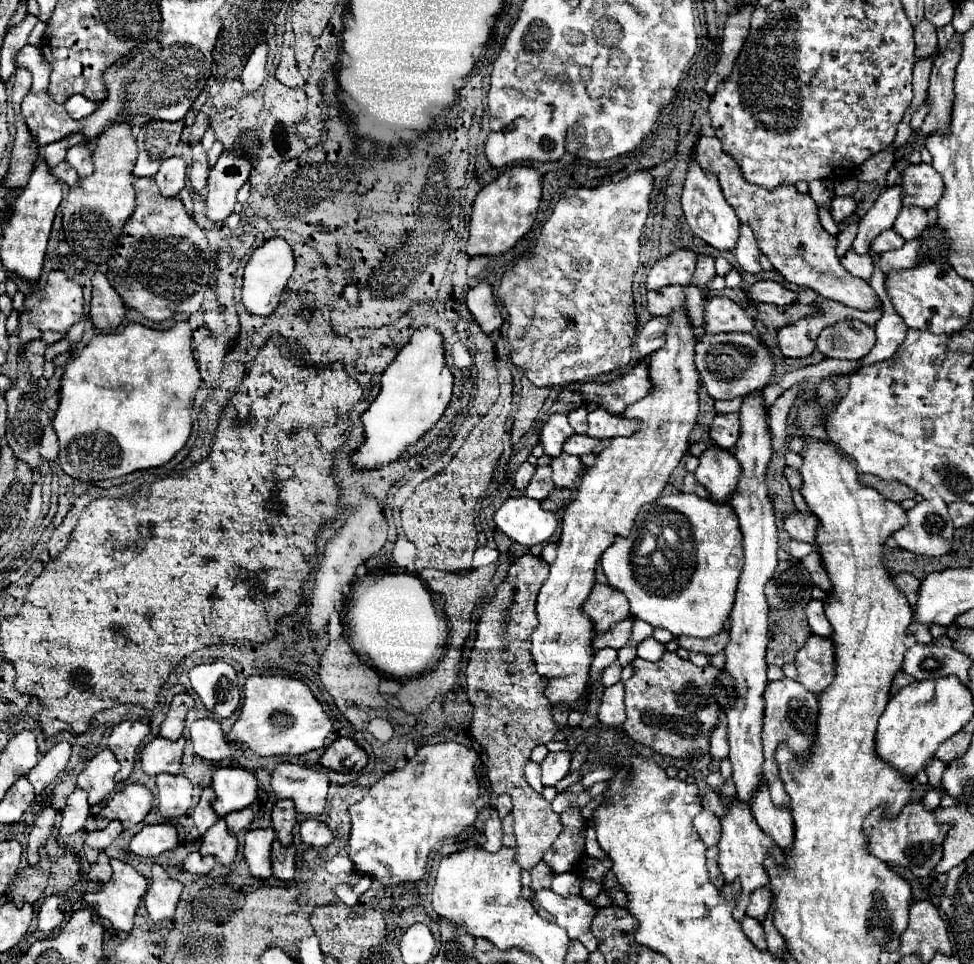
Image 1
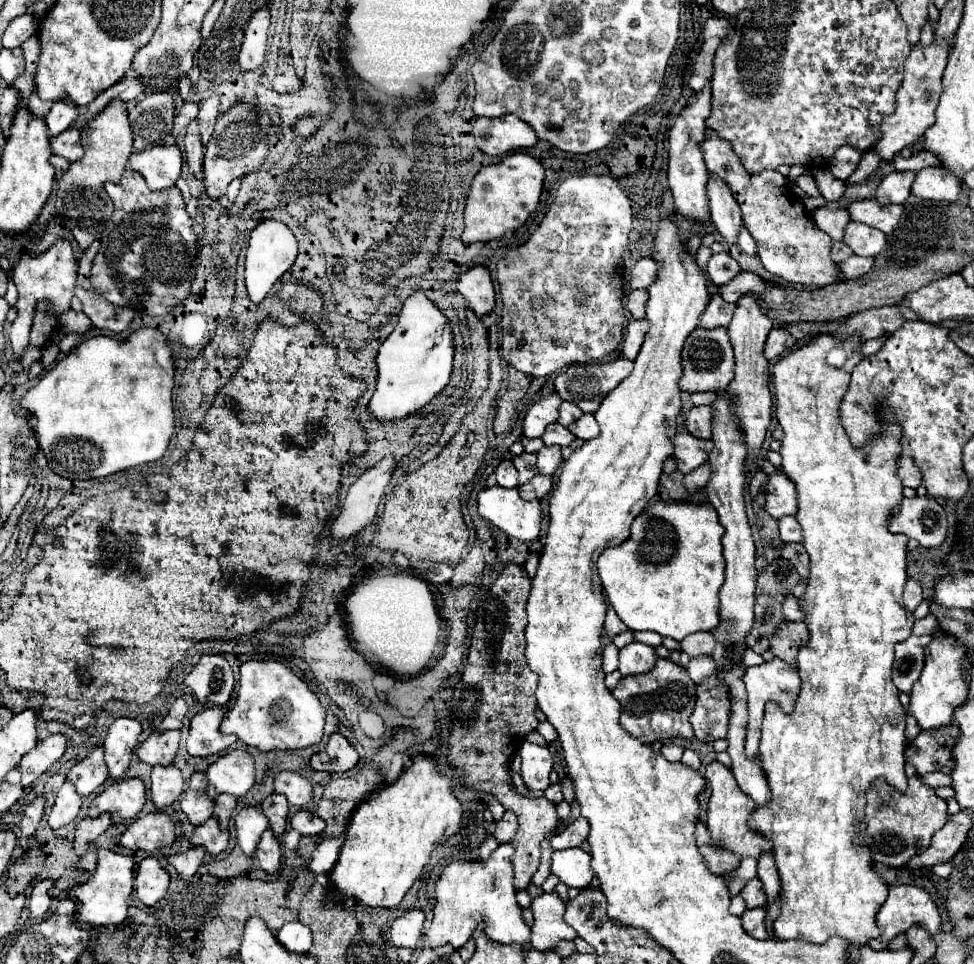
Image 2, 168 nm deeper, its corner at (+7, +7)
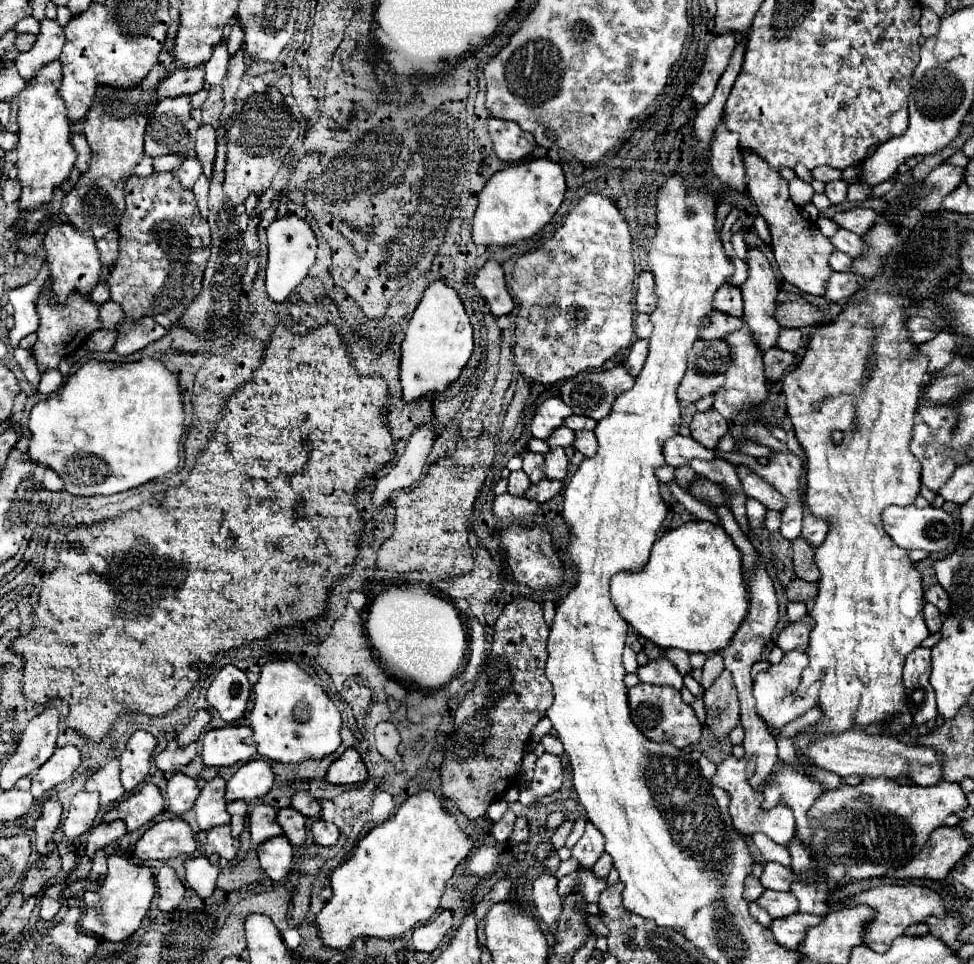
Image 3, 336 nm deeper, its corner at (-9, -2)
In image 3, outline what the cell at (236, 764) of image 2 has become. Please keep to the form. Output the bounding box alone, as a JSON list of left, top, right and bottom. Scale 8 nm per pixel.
[224,759,274,803]

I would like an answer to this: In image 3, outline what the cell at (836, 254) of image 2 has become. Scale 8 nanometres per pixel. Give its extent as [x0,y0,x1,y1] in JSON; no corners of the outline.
[830,251,854,271]

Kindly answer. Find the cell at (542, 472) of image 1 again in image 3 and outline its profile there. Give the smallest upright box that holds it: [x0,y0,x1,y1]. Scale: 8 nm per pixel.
[524,451,544,483]

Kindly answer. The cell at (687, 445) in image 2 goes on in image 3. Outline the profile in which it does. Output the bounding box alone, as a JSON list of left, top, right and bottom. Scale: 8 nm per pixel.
[664,435,716,467]

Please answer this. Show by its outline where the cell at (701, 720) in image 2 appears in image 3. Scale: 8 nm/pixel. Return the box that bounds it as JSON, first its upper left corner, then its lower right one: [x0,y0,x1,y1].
[704,671,740,739]

